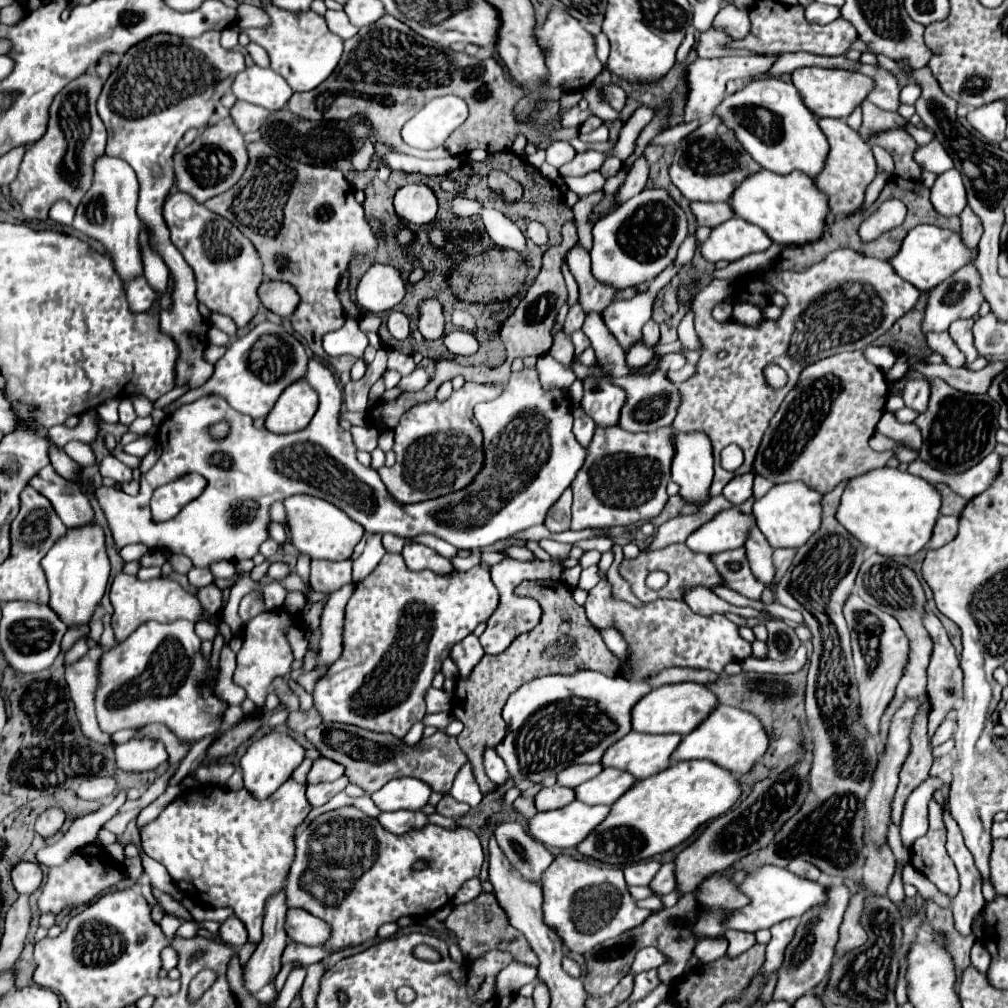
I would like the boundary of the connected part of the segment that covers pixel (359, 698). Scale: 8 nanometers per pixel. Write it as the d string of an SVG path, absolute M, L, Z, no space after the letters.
M386 552L380 564L362 582L356 582L354 594L346 606L344 652L330 666L328 674L318 680L312 694L322 720L354 724L372 732L390 732L404 738L412 724L424 718L424 692L430 688L434 674L442 668L452 646L472 634L480 622L486 622L496 608L498 590L489 570L480 565L467 572L454 571L449 575L437 575L428 569L412 572L400 554Z

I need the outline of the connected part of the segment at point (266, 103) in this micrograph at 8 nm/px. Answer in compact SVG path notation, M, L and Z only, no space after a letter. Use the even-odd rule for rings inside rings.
M256 64L248 66L236 76L232 92L238 100L258 104L268 110L286 108L290 96L294 94L280 74L274 74L272 68L260 68Z

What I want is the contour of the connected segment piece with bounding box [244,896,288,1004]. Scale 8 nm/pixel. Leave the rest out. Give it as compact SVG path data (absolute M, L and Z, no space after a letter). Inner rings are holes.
M274 896L274 900L270 900L270 904L266 904L266 920L264 920L264 938L262 938L262 944L258 944L258 948L254 950L250 962L244 968L246 988L262 1004L270 1004L270 1002L276 1000L274 978L280 972L280 958L282 958L282 952L284 952L286 942L288 942L288 936L286 936L286 930L284 930L284 922L286 922L286 896Z

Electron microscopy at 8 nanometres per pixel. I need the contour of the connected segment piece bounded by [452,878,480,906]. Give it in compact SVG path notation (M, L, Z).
M478 878L468 880L468 882L458 890L458 894L454 896L452 904L456 904L456 906L458 906L458 904L466 904L466 902L474 900L478 894L480 894L480 880L478 880Z

